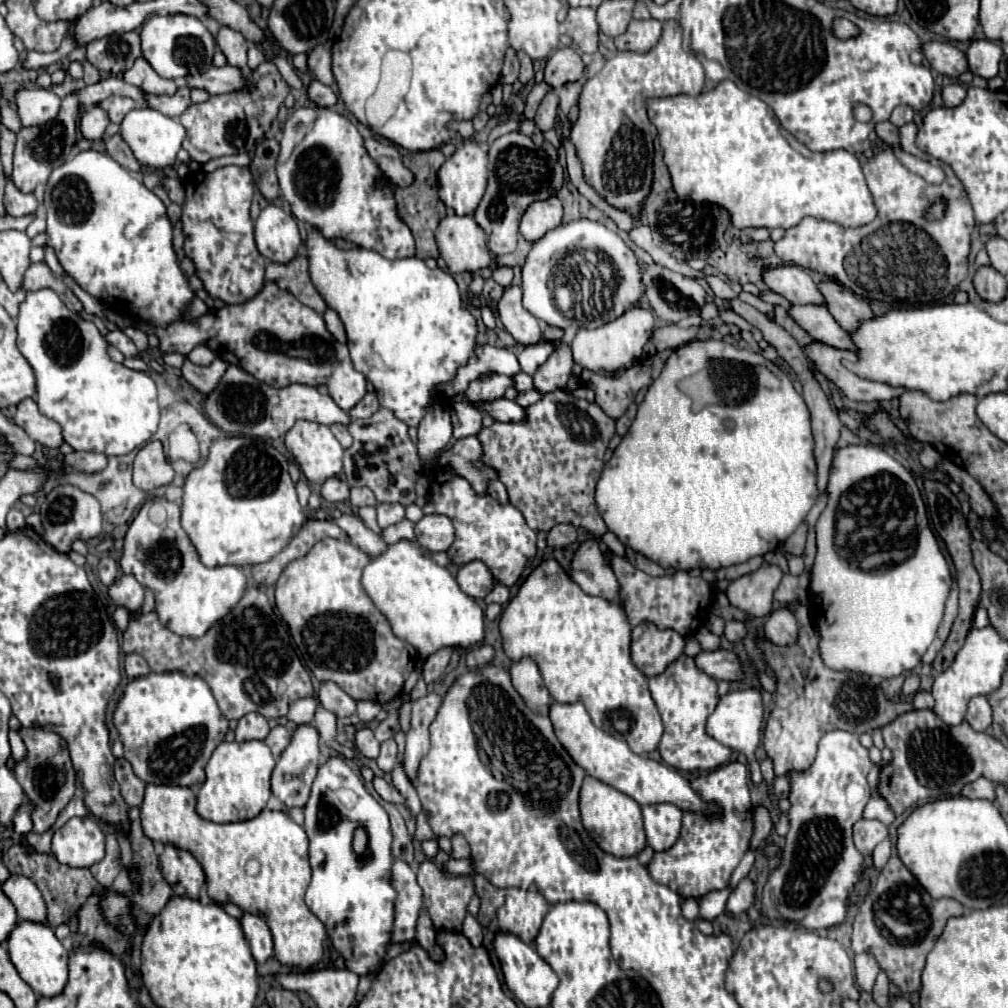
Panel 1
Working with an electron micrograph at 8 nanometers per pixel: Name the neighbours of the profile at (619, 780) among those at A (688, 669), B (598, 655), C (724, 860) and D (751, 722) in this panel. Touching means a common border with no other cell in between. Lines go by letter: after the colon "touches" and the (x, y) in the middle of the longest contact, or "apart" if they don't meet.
A: touches (670, 765)
B: touches (601, 728)
C: touches (704, 800)
D: apart

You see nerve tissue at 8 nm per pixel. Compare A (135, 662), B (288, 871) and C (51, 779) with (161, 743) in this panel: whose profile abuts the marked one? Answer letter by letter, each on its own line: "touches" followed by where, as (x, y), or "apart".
A: touches (142, 676)
B: touches (171, 785)
C: apart

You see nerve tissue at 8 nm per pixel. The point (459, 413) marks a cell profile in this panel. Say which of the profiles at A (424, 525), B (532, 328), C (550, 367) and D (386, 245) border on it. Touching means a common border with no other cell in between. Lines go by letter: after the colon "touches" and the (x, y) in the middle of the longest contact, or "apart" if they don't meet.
A: apart
B: apart
C: apart
D: apart

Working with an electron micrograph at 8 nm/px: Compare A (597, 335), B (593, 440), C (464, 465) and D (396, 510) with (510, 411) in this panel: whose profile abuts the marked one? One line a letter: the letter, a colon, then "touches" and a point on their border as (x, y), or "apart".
A: apart
B: touches (513, 422)
C: apart
D: apart

